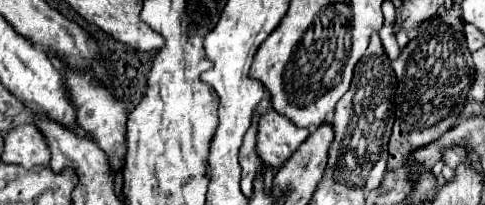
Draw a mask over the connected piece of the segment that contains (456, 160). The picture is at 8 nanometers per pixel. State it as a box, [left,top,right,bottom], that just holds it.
[441,147,467,169]

